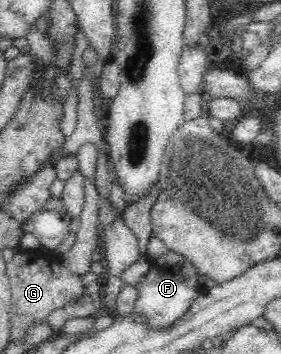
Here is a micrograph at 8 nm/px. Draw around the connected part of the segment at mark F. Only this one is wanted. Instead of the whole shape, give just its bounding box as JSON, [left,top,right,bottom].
[133,250,204,328]

